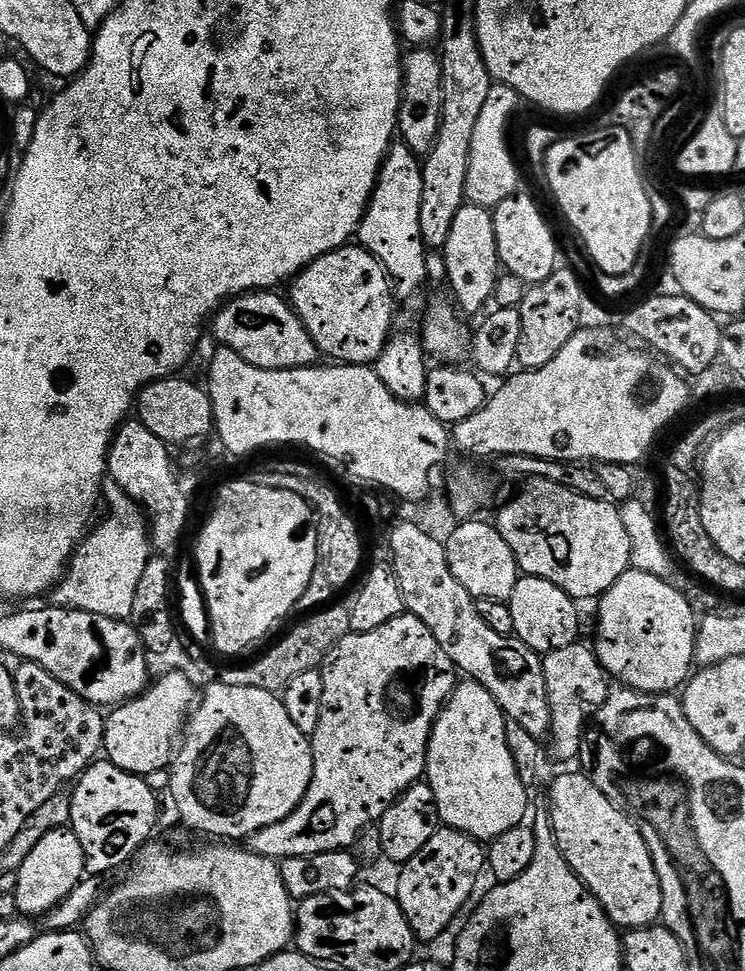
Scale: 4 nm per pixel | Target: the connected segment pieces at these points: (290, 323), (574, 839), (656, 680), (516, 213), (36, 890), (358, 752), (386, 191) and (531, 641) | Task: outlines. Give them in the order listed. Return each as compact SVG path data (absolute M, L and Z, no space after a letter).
M276 290L245 292L243 296L233 296L227 304L221 304L219 310L210 320L210 332L216 335L216 344L234 350L250 366L258 366L262 370L290 370L291 368L310 368L317 363L318 349L314 338L300 321L300 315L287 299L280 297Z
M564 772L552 784L550 815L558 846L617 929L651 928L662 916L662 886L650 850L634 821L598 790L591 775L580 772Z
M629 570L622 574L622 578L618 578L618 582L614 582L614 586L610 586L608 592L599 597L600 621L596 624L594 651L609 677L625 688L633 688L639 692L672 694L689 679L693 671L698 615L692 609L691 602L674 585L668 583L672 582L665 577Z
M524 190L517 191L515 196L506 198L492 212L494 232L498 242L498 254L505 273L517 276L524 286L531 286L538 282L546 282L550 274L554 274L558 267L556 261L556 236L548 225L542 209L536 205L532 196L527 196Z
M71 827L59 828L34 850L30 850L30 855L26 857L26 862L22 862L20 871L16 873L16 901L18 902L18 913L24 918L42 918L51 908L58 906L74 886L78 886L81 880L85 879L84 871L84 851L82 842L73 834Z
M405 614L386 622L378 630L369 632L352 632L342 638L325 658L322 665L324 673L324 689L322 690L322 718L318 718L318 730L314 730L312 735L312 757L314 758L314 770L312 771L312 781L308 787L307 794L302 798L302 802L282 822L274 822L274 826L266 826L258 830L253 836L247 837L246 844L251 851L257 852L259 856L267 856L269 860L277 862L295 856L309 856L310 854L322 854L323 852L338 852L348 850L355 845L357 838L365 828L373 822L379 822L382 814L396 801L397 798L410 786L421 783L428 767L428 743L432 737L432 728L436 720L440 717L440 711L452 697L452 691L458 683L458 669L450 662L446 650L438 646L438 638L426 630L424 623L411 614Z
M403 142L393 143L380 168L376 188L368 200L368 209L360 223L359 247L365 248L380 264L387 279L396 283L395 295L401 301L416 296L429 283L426 258L429 249L422 238L422 174L421 157L415 156Z
M521 575L507 604L510 606L510 615L514 617L514 635L526 642L530 650L547 654L562 650L562 646L570 646L581 639L577 601L546 578Z

